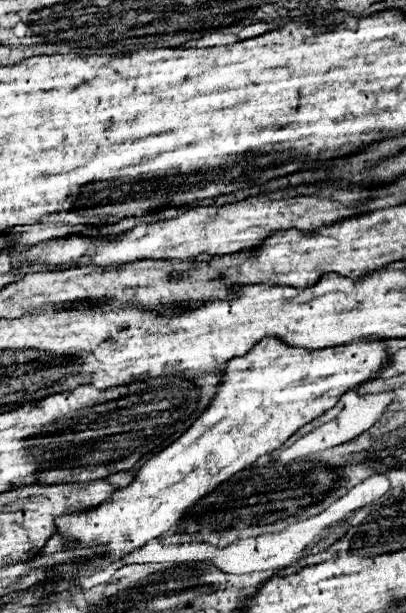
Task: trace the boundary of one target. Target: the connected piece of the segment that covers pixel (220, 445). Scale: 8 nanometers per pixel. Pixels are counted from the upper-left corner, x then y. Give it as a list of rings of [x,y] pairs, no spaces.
[[[268,337],[260,343],[256,343],[246,355],[234,357],[226,363],[226,369],[220,377],[218,391],[212,399],[212,403],[194,419],[194,423],[166,449],[150,457],[136,473],[134,481],[124,487],[116,489],[108,501],[68,513],[56,519],[56,533],[46,541],[44,551],[40,551],[32,561],[50,561],[54,557],[64,557],[64,555],[74,555],[74,553],[88,553],[88,549],[102,549],[100,553],[94,553],[88,559],[80,559],[74,555],[74,559],[66,563],[52,565],[46,573],[48,579],[44,585],[56,585],[62,581],[74,581],[82,571],[86,569],[96,569],[104,561],[116,561],[122,559],[124,555],[140,549],[146,545],[150,539],[158,539],[170,531],[182,521],[184,513],[192,509],[202,497],[212,493],[216,487],[220,487],[224,481],[232,479],[236,473],[242,469],[250,467],[256,463],[258,457],[272,453],[284,445],[284,441],[294,435],[302,425],[310,423],[324,411],[332,409],[340,395],[358,387],[360,383],[376,377],[376,373],[388,363],[388,353],[386,353],[386,343],[384,339],[360,339],[348,345],[338,345],[338,347],[328,347],[328,349],[294,349],[288,347],[286,343],[280,343],[276,337]]]

